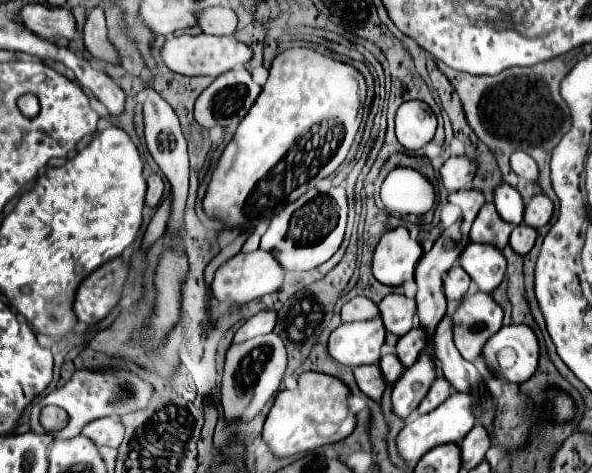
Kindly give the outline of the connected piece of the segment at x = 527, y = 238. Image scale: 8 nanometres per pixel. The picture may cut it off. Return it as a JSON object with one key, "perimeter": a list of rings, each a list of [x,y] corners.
{"perimeter":[[[521,223],[521,225],[517,225],[517,227],[513,229],[511,239],[509,239],[509,245],[513,247],[513,251],[515,251],[515,253],[525,255],[525,253],[533,247],[535,239],[537,239],[537,231],[535,231],[533,227],[529,227],[529,225]]]}

